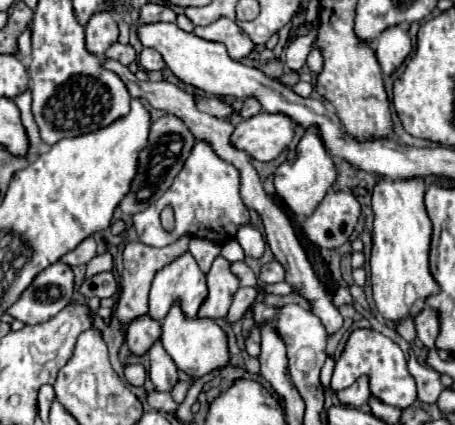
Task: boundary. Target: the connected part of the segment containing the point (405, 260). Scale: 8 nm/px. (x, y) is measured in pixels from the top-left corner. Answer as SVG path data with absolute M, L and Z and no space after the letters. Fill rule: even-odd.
M378 177L372 193L374 231L372 231L372 257L370 279L378 311L388 321L402 321L406 315L416 315L424 307L424 299L438 291L436 281L428 269L428 251L432 223L424 207L424 177L388 179ZM408 289L414 297L408 303Z

